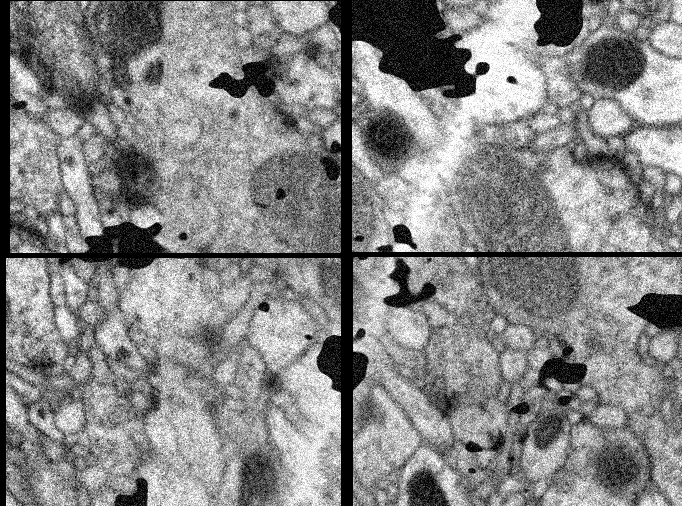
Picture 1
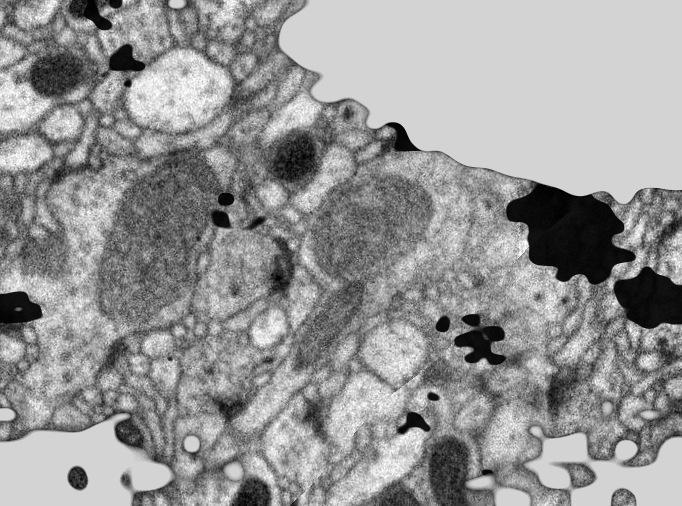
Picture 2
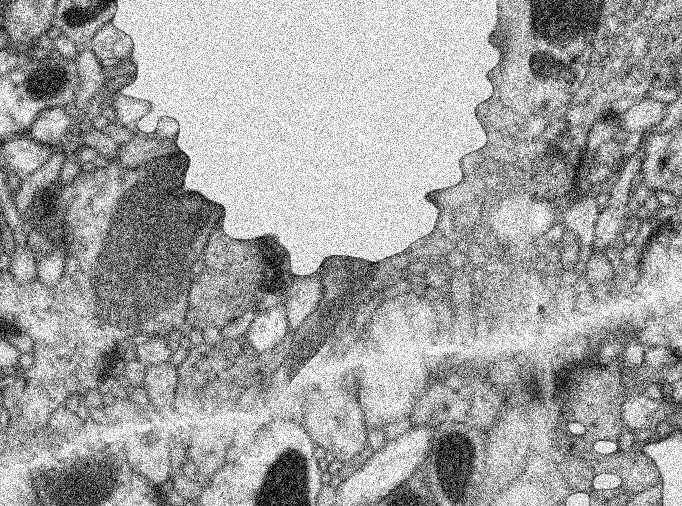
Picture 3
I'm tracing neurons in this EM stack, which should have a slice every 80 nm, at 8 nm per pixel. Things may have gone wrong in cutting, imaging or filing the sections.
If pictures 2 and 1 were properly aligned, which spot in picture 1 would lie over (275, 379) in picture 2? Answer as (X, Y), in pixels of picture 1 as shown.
(398, 375)

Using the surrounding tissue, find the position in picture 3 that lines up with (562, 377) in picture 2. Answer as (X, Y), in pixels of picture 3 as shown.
(568, 372)

